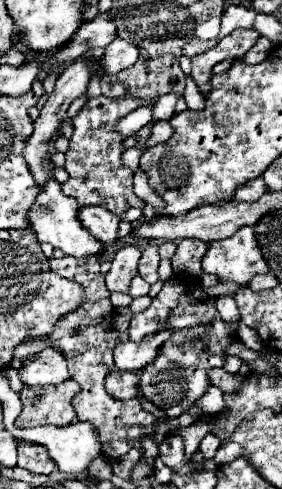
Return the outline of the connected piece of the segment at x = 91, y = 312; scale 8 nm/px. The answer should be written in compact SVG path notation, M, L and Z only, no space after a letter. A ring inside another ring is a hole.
M100 256L50 258L50 270L56 272L58 276L64 276L68 280L82 284L82 288L86 290L86 300L80 308L76 308L74 312L68 312L64 318L60 318L50 336L28 338L28 340L24 340L24 344L36 342L36 340L48 340L54 350L62 352L62 356L68 360L70 378L80 384L80 392L72 400L78 420L92 422L94 428L98 430L102 454L110 460L118 460L122 454L126 454L132 448L132 444L126 440L126 430L132 424L140 424L140 426L144 426L146 434L150 434L152 422L156 418L142 408L138 398L120 402L120 400L114 400L112 396L108 396L108 392L104 390L104 378L106 378L108 370L102 364L102 356L104 356L104 352L112 350L120 340L126 340L126 334L120 330L114 330L112 314L110 314L110 310L106 310L106 308L112 308L112 304L108 298L110 292L106 290L106 284L104 284L104 274L100 272Z

